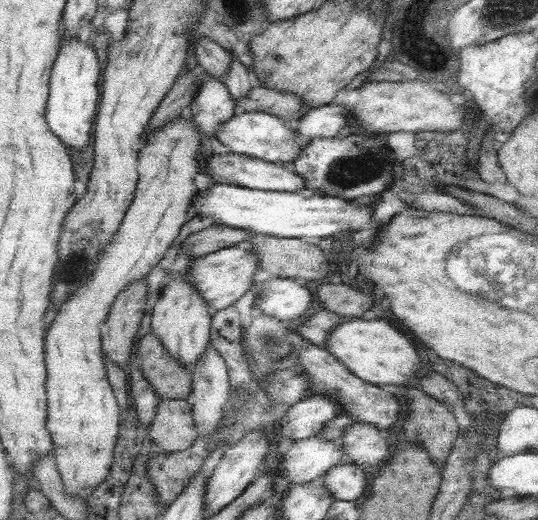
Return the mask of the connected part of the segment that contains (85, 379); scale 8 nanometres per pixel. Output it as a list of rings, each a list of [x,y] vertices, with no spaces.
[[[196,65],[185,74],[177,76],[147,120],[146,129],[141,132],[141,145],[137,150],[138,180],[133,199],[127,206],[117,231],[101,252],[93,273],[89,274],[86,282],[76,289],[75,293],[67,295],[67,301],[60,305],[44,334],[46,429],[53,441],[50,453],[60,475],[63,494],[67,497],[86,499],[104,480],[112,462],[113,447],[118,439],[121,413],[117,409],[111,386],[105,376],[104,355],[100,348],[100,329],[109,306],[127,283],[145,277],[169,249],[171,241],[179,235],[179,227],[189,220],[190,203],[195,193],[198,193],[193,185],[192,176],[199,170],[197,150],[201,142],[201,133],[192,124],[186,110],[194,94],[195,80],[199,74],[203,73]]]

